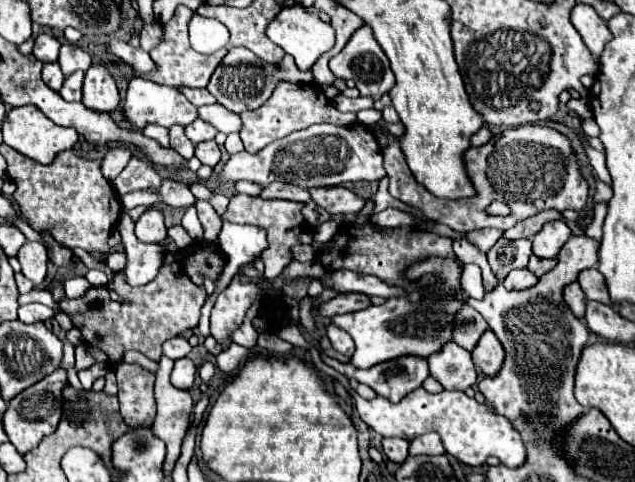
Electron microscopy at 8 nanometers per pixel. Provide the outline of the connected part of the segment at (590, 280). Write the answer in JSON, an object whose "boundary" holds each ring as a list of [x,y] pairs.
{"boundary":[[[586,269],[578,275],[578,283],[586,295],[586,299],[592,301],[600,301],[600,303],[610,303],[610,297],[606,293],[606,285],[604,285],[604,277],[596,271],[596,269]]]}

